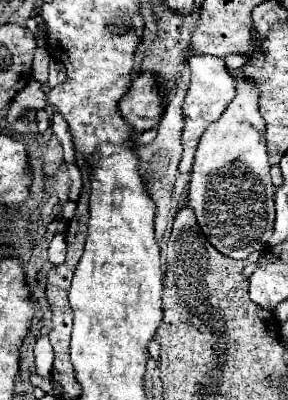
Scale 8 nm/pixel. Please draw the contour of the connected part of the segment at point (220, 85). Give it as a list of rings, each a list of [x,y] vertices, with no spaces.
[[[190,55],[188,61],[190,65],[190,85],[188,85],[188,91],[186,91],[186,97],[184,97],[184,105],[182,105],[182,113],[184,113],[184,129],[182,129],[182,147],[184,147],[184,153],[182,153],[182,161],[180,161],[180,171],[186,173],[192,169],[192,161],[194,161],[194,151],[196,151],[196,145],[202,137],[202,133],[206,131],[206,127],[210,123],[214,123],[224,107],[234,99],[234,79],[230,77],[230,73],[226,71],[226,65],[224,65],[224,59],[222,57],[214,57],[214,55]]]

